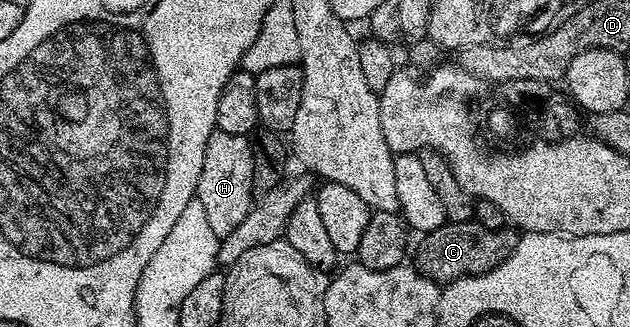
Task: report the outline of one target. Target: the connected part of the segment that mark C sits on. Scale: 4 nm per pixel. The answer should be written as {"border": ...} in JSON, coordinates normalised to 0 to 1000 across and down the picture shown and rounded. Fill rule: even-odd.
{"border":[[[751,673],[744,679],[708,676],[698,697],[692,697],[668,731],[660,823],[675,850],[684,850],[697,869],[713,869],[732,850],[748,850],[775,832],[800,795],[806,795],[806,783],[813,783],[819,758],[824,725],[824,706],[816,697],[776,703]]]}

